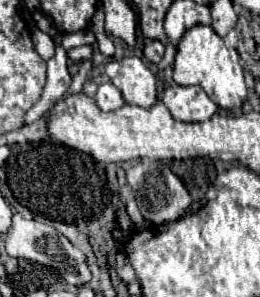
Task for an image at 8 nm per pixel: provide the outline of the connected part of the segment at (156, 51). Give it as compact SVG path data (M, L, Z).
M147 41L147 45L143 49L143 55L149 61L161 61L163 53L165 53L165 43L161 43L161 41Z

